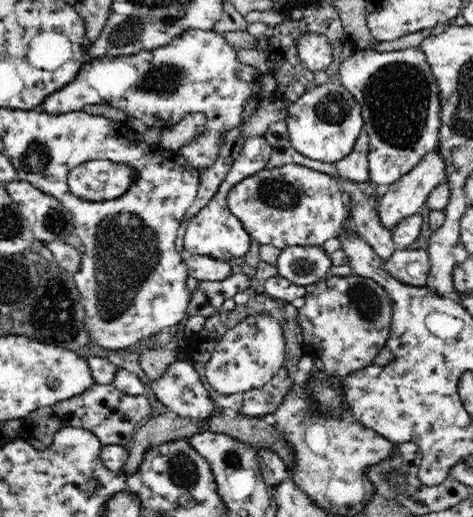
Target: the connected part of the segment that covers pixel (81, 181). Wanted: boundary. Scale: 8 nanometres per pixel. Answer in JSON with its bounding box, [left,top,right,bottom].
[68,159,139,202]

